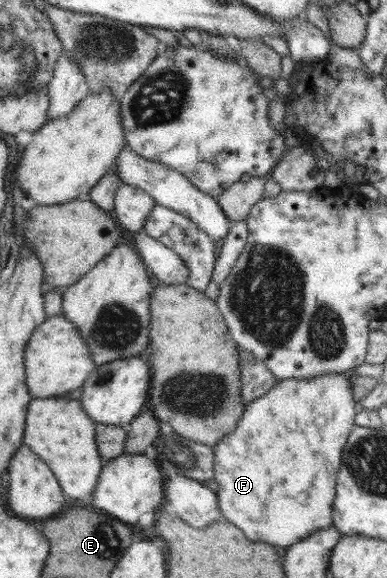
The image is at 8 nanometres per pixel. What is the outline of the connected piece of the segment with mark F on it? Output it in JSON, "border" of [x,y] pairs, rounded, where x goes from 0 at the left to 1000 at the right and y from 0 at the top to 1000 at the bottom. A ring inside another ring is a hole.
{"border":[[[840,645],[806,656],[724,656],[693,682],[636,697],[610,742],[548,773],[550,827],[563,844],[556,855],[581,901],[620,912],[651,936],[739,946],[860,908],[868,822],[922,713],[907,663],[881,645]]]}

